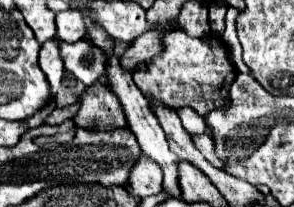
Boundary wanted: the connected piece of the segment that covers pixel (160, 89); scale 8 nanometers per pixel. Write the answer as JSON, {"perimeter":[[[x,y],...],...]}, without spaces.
{"perimeter":[[[176,28],[164,36],[164,54],[152,58],[148,70],[134,72],[132,78],[136,86],[140,86],[144,98],[156,100],[172,110],[190,106],[194,112],[204,116],[208,110],[224,106],[228,100],[230,82],[226,82],[226,76],[234,76],[234,66],[228,62],[226,48],[228,46],[218,36],[208,34],[204,38],[190,38],[184,30]]]}

